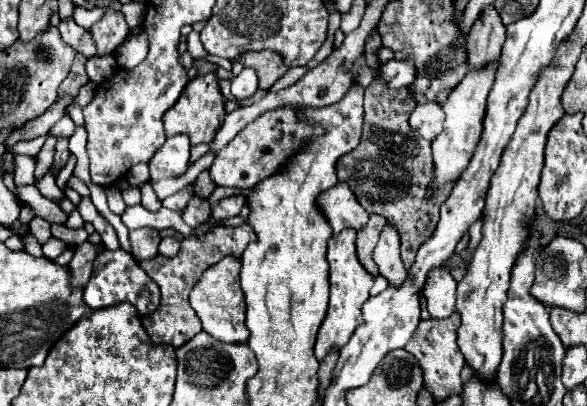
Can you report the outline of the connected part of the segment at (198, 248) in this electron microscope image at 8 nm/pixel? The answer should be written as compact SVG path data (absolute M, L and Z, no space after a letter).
M246 223L240 225L240 227L214 227L208 233L204 233L202 237L188 237L188 239L184 239L182 247L180 247L180 253L176 257L156 255L154 259L140 263L140 267L158 283L158 287L162 291L160 307L152 315L142 317L142 323L144 323L152 343L156 343L156 345L164 343L164 345L180 347L186 341L190 341L196 333L202 331L198 315L194 313L194 309L190 307L190 301L188 301L188 295L190 295L192 287L196 285L196 281L200 279L200 273L206 267L218 263L226 255L240 257L242 251L246 249L246 245L250 243L250 239L256 239L256 233Z

